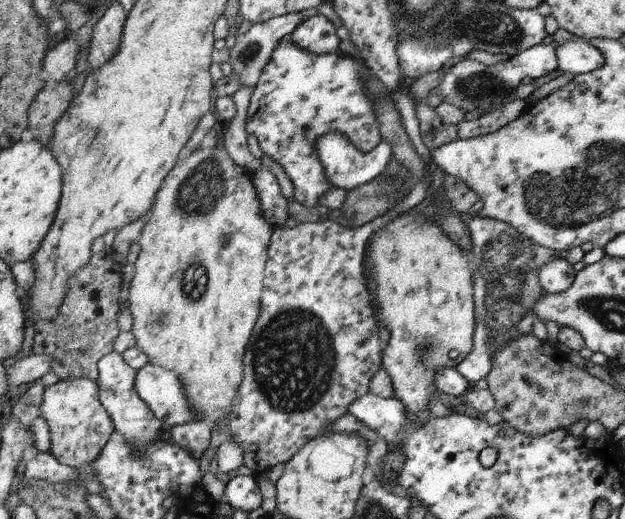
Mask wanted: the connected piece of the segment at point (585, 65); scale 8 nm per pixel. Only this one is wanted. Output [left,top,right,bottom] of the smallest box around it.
[555,38,604,76]

